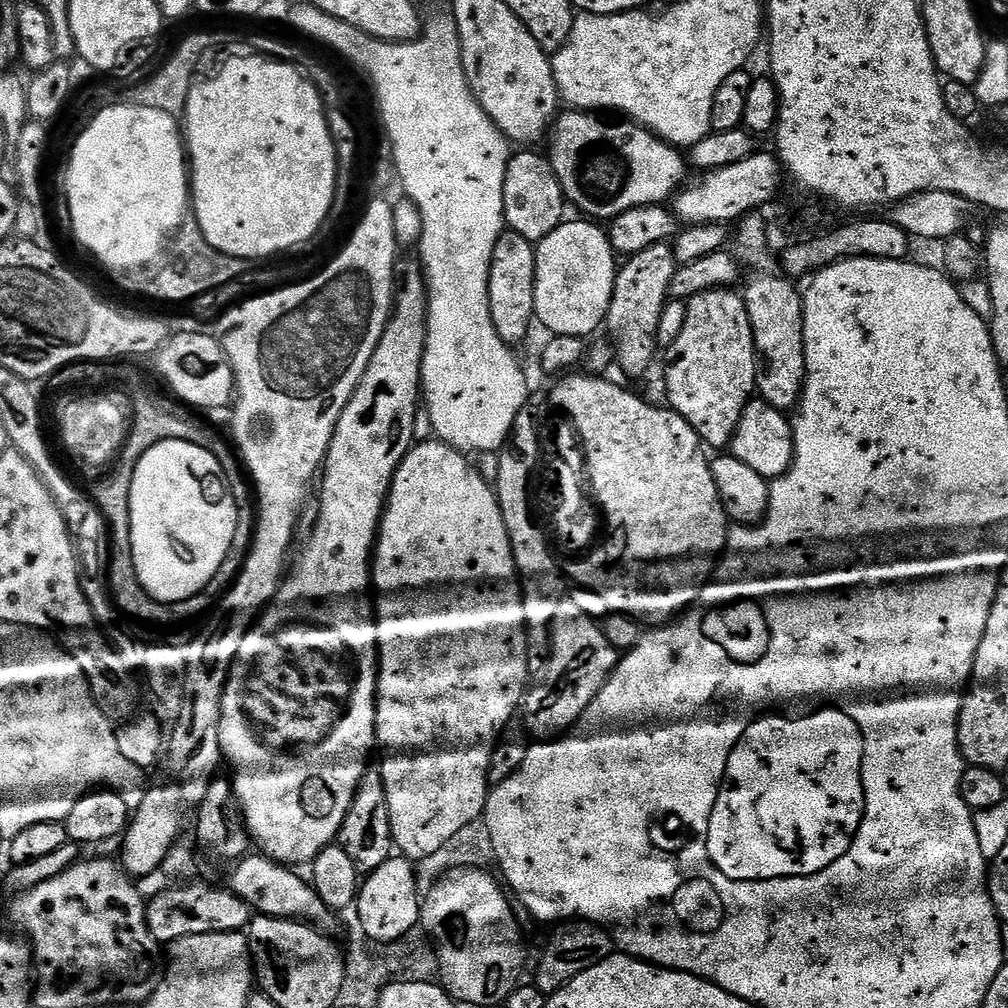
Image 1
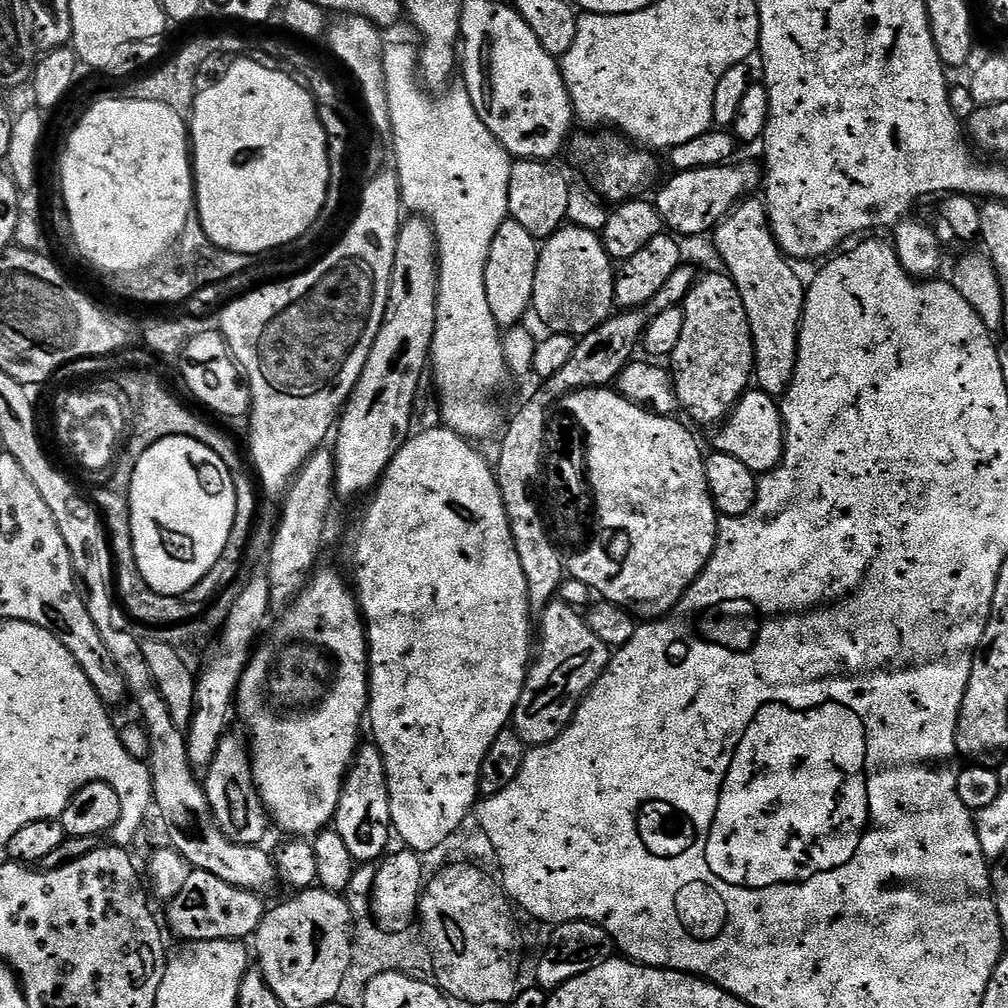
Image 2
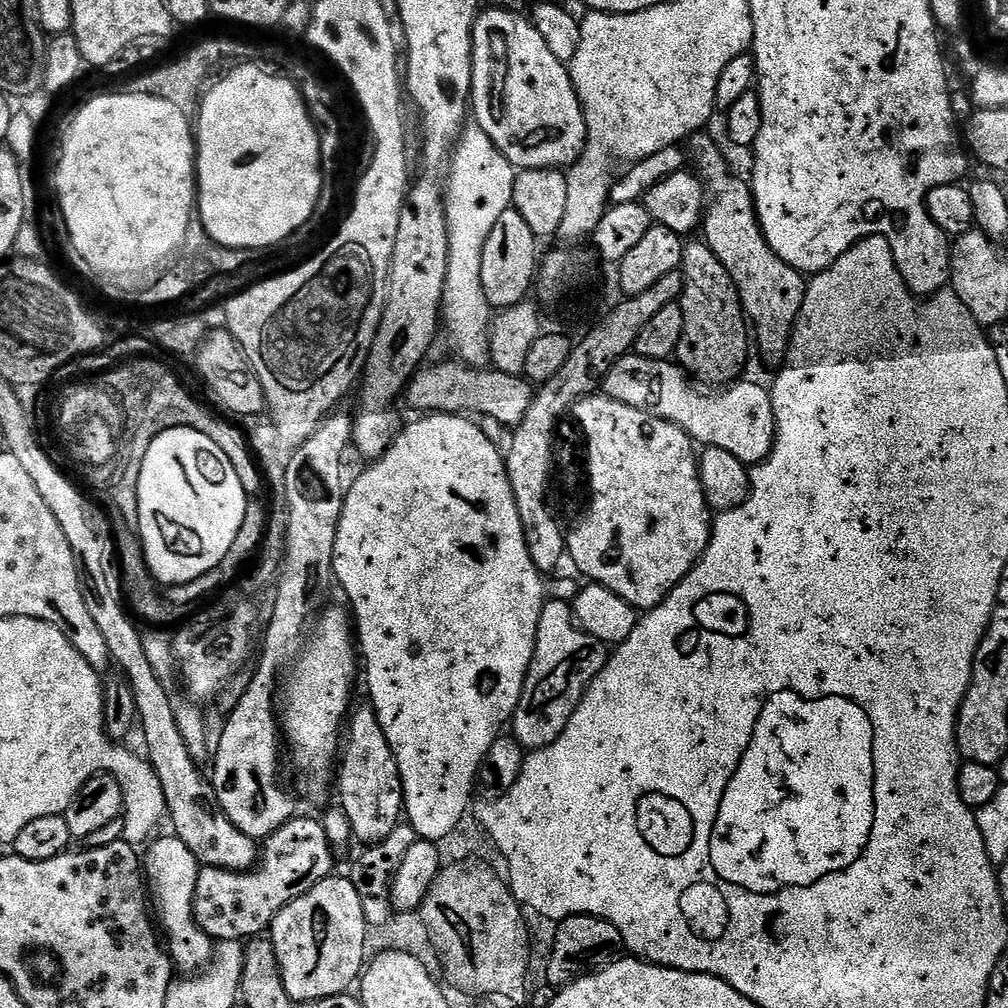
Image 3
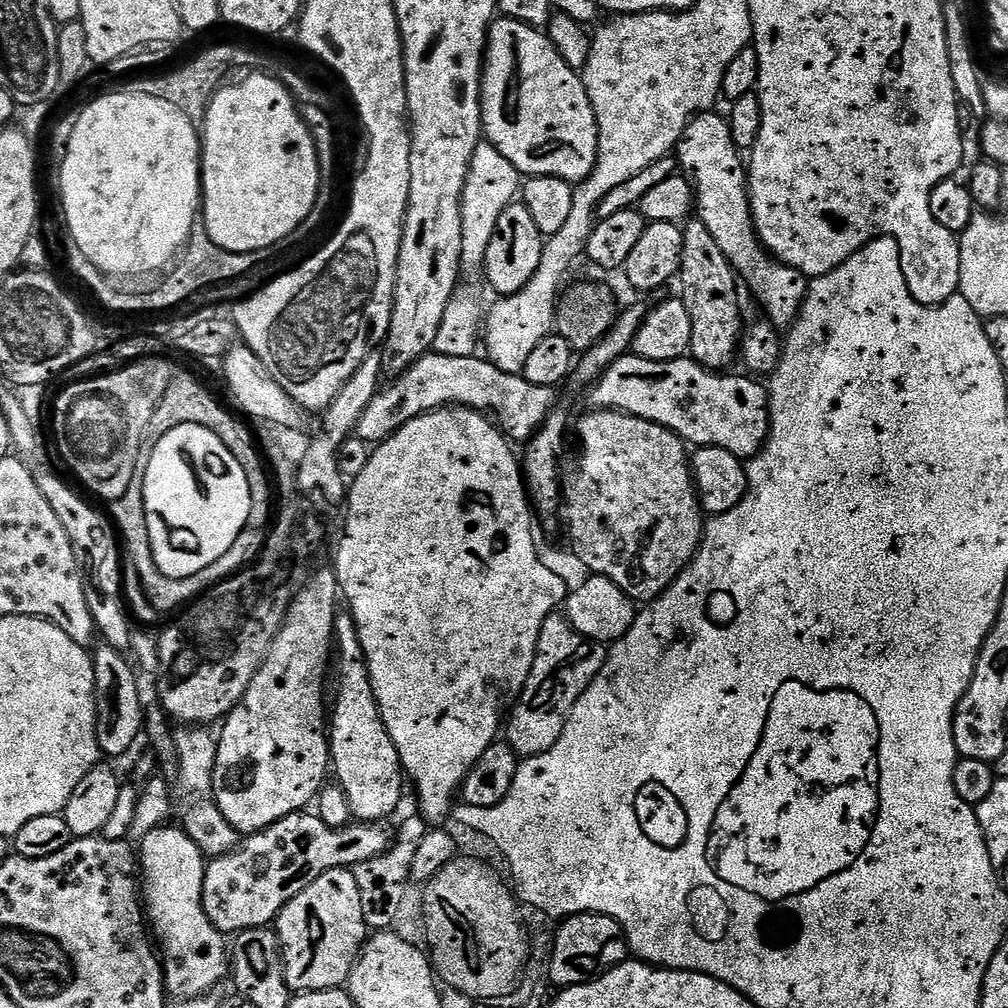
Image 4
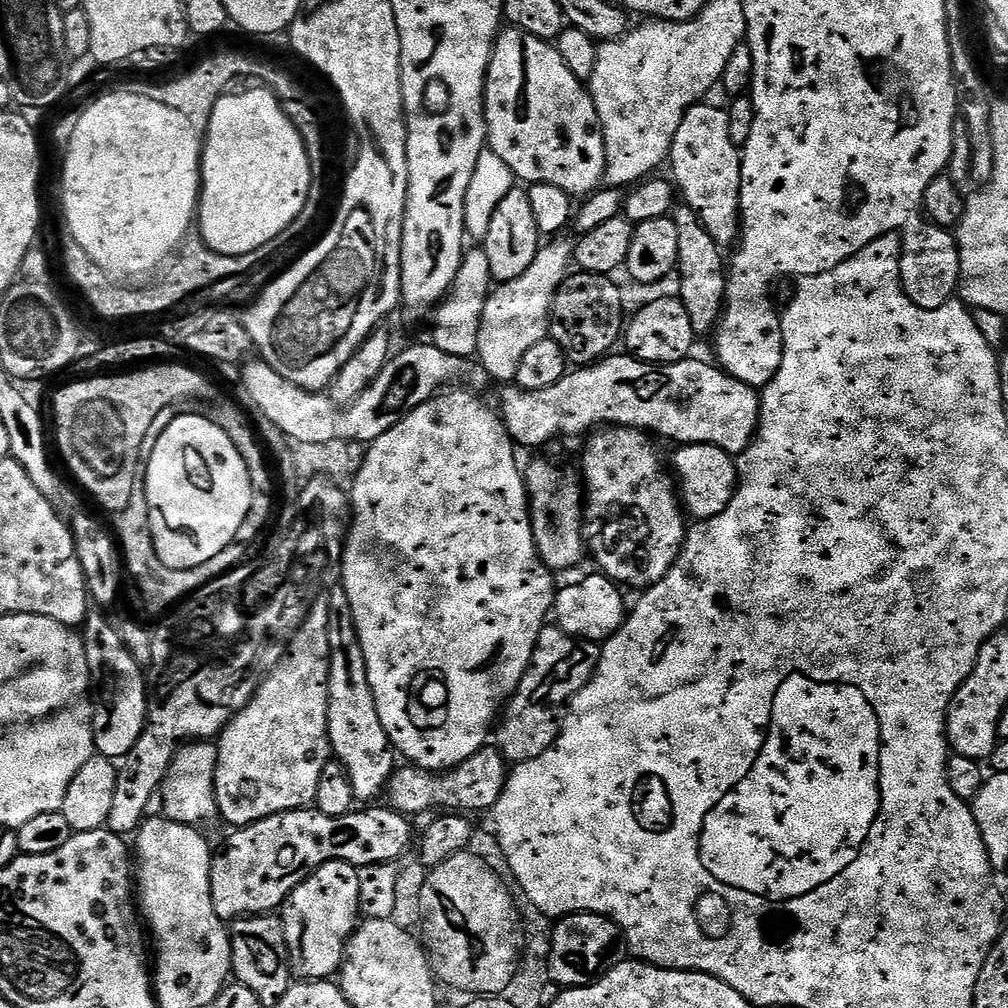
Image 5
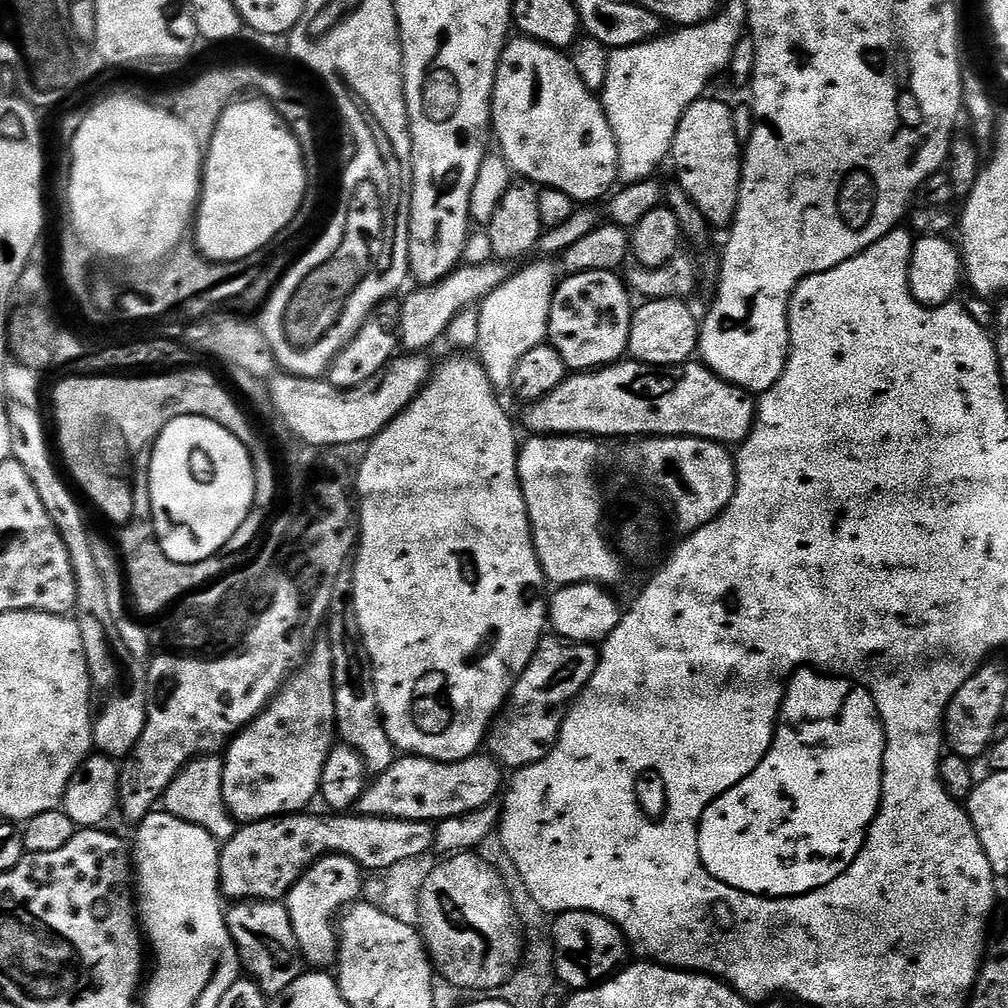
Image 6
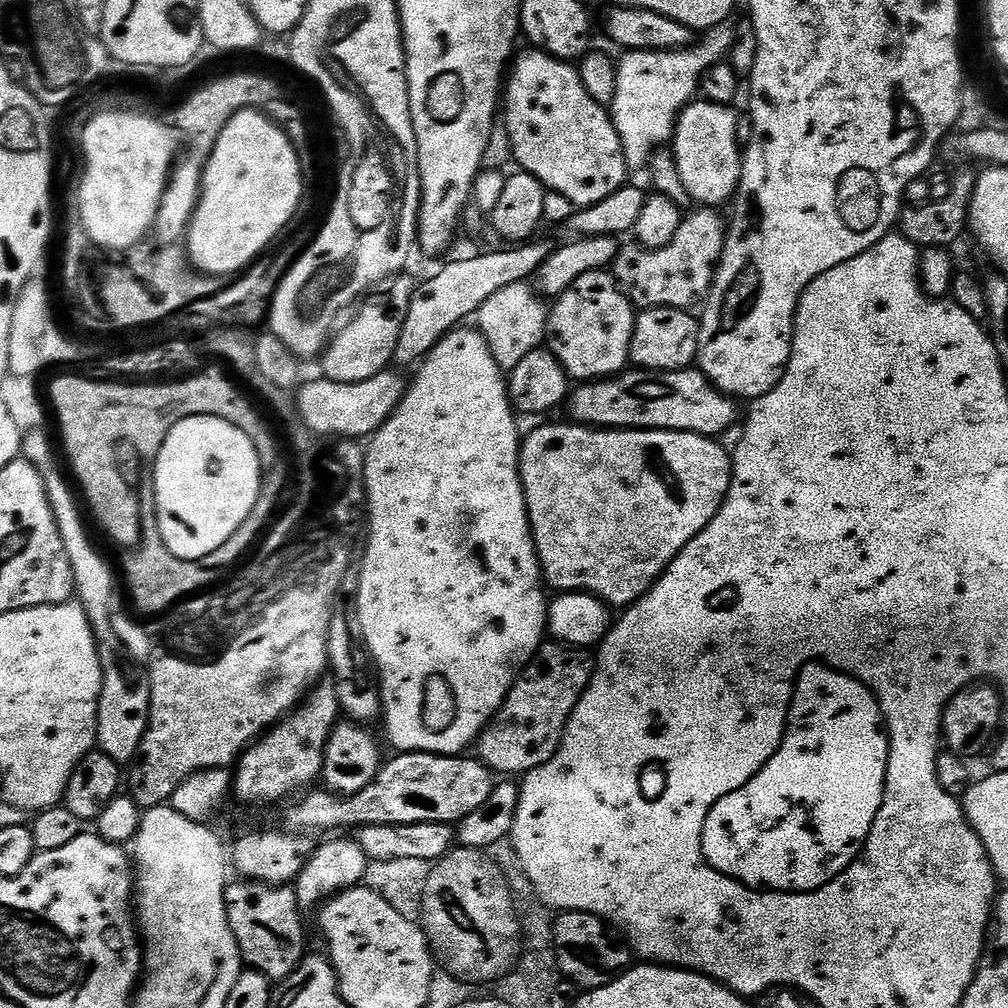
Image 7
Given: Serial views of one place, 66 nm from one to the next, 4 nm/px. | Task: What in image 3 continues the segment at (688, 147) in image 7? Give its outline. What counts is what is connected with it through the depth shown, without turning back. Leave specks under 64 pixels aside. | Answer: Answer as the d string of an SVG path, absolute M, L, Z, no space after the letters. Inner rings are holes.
M697 134L690 140L691 151L697 152L697 156L694 156L695 167L706 185L707 195L711 197L702 221L703 243L714 250L718 262L726 266L734 286L740 291L744 315L754 329L755 347L756 344L760 347L766 363L783 365L788 357L788 349L792 347L792 331L796 328L804 305L805 277L797 268L782 262L782 258L774 254L760 229L760 220L756 217L756 199L752 197L749 181L739 180L728 169L719 146L704 135L708 134Z

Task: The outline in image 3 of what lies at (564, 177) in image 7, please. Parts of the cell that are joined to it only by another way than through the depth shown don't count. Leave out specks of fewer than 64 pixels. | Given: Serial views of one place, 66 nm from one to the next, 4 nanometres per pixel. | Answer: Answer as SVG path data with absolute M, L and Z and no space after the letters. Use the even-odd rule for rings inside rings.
M485 7L477 16L472 27L472 99L470 101L470 112L474 117L475 127L481 128L495 142L500 153L520 170L525 168L567 169L580 159L580 155L584 153L584 145L588 143L586 118L578 94L572 85L572 75L568 72L568 65L563 64L558 58L554 58L550 46L546 46L546 38L542 38L542 34L538 34L538 30L527 15L520 12L509 12L506 8Z

